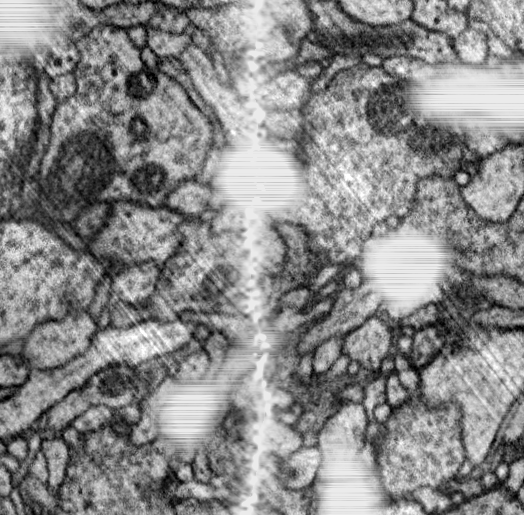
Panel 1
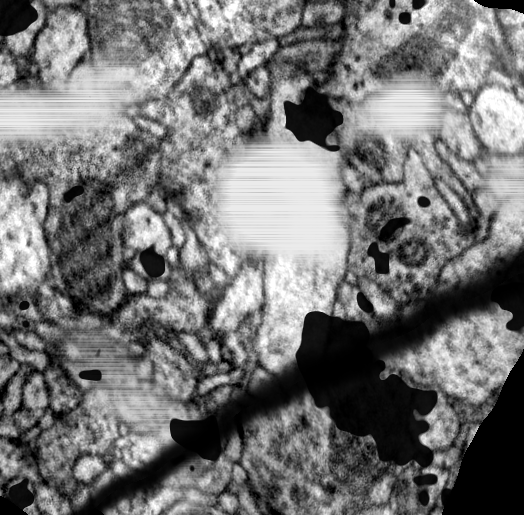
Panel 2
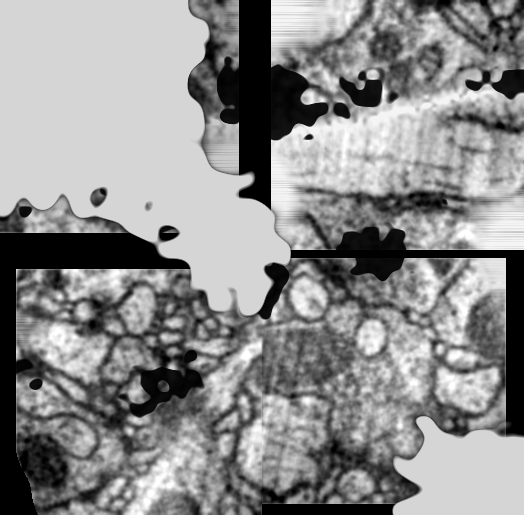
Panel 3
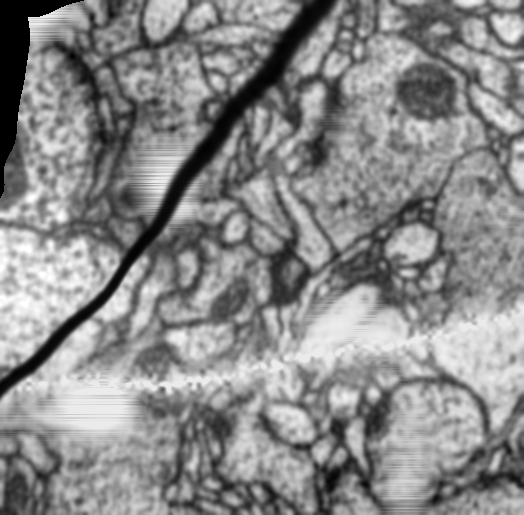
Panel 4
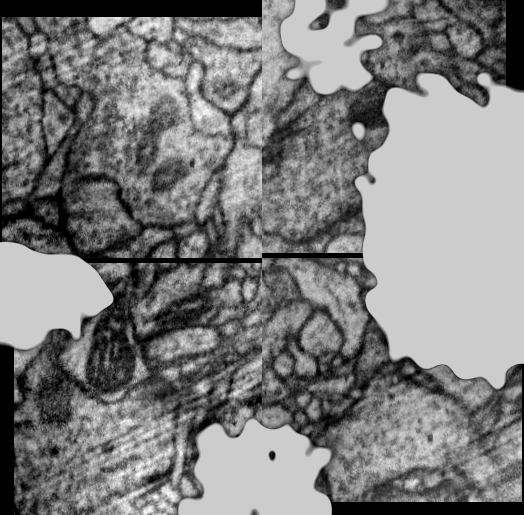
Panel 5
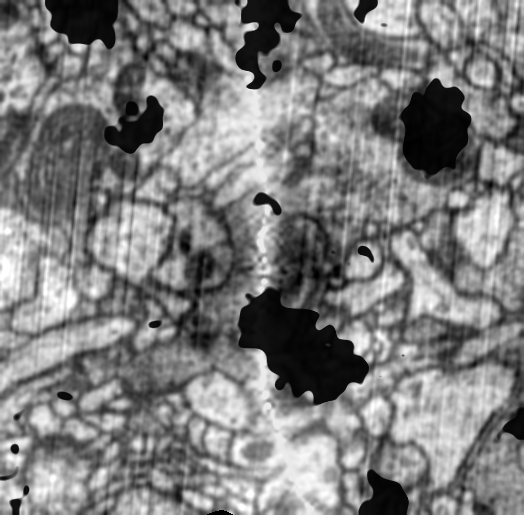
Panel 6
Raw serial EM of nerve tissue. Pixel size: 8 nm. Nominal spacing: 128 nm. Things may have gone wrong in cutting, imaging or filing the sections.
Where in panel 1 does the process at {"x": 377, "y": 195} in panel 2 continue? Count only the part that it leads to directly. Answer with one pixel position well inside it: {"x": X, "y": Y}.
{"x": 93, "y": 155}

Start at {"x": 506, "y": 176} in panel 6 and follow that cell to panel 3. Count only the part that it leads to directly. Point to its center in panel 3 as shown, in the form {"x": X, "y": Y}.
{"x": 490, "y": 304}

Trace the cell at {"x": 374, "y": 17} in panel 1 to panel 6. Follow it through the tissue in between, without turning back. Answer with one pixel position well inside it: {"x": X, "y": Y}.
{"x": 391, "y": 13}

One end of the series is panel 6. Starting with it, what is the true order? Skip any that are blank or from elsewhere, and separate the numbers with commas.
6, 1, 4, 5, 3, 2

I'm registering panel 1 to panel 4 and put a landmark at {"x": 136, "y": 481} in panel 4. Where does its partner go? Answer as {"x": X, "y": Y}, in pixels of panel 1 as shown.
{"x": 146, "y": 480}

